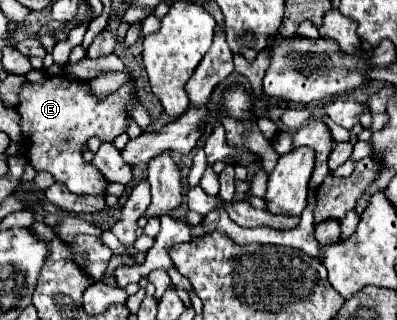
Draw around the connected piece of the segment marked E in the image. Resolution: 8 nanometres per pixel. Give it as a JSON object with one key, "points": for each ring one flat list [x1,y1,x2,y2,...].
{"points":[[47,76,41,82,25,82,19,90,19,104,17,104,17,112,21,116,19,126,25,134,25,156,29,160,29,164,37,170,37,172,49,172,53,176,55,182,65,184,69,188,69,192,73,194,95,194,95,196,105,196,107,194,107,178,101,176,99,168,93,168,93,164,83,160,83,144,87,144,87,140,91,136,101,138,101,142,113,142,117,136,121,136,123,132,127,132,131,114,129,108,141,104,141,98,135,90,135,84,123,84,119,90,111,92,107,98,97,98,91,92,91,86,87,80,75,80,75,78,67,78,67,76]]}

